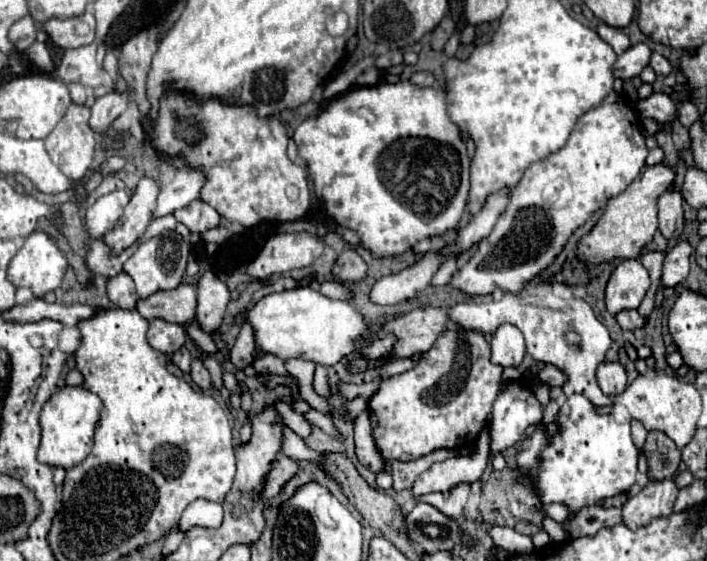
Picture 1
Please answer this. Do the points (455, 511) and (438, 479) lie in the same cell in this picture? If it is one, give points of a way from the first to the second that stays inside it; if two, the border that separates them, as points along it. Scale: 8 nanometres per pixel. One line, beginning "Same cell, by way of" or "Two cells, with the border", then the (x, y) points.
Two cells, with the border (418, 500), (422, 495), (427, 495), (428, 493), (447, 493), (458, 485), (470, 484)

